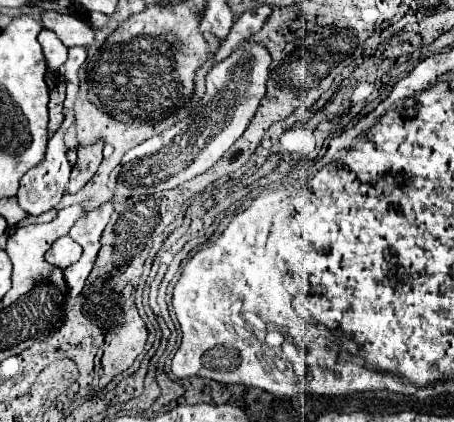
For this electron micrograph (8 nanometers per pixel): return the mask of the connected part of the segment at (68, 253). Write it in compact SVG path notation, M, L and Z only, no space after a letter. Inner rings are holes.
M67 235L57 239L51 245L51 249L45 253L45 261L59 267L59 269L65 269L65 267L73 265L75 261L79 261L79 257L81 257L81 247Z

